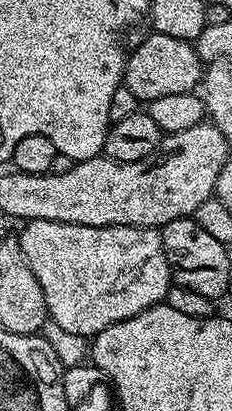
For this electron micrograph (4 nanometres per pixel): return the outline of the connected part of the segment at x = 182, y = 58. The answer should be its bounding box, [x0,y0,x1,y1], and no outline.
[124,31,204,102]

